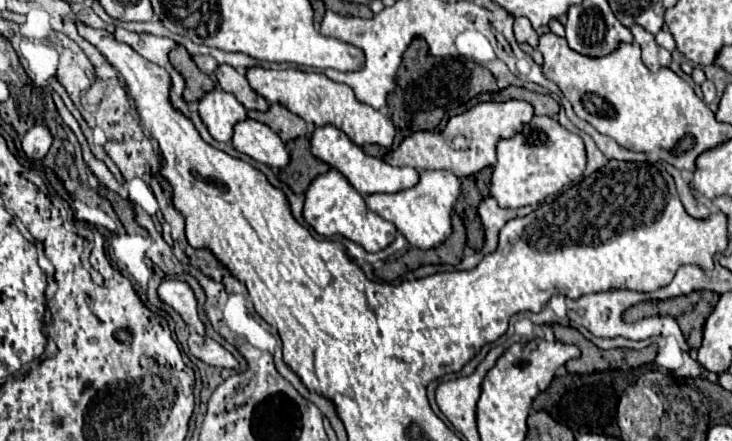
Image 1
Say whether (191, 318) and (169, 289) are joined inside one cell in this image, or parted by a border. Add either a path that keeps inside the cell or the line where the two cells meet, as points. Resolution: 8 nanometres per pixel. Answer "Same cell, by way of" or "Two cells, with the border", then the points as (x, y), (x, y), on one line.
Same cell, by way of (185, 309)

